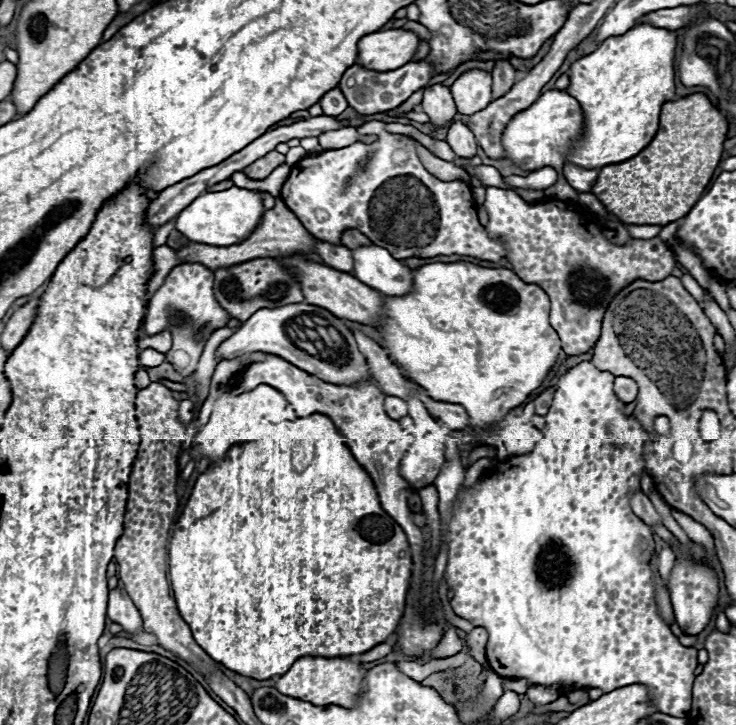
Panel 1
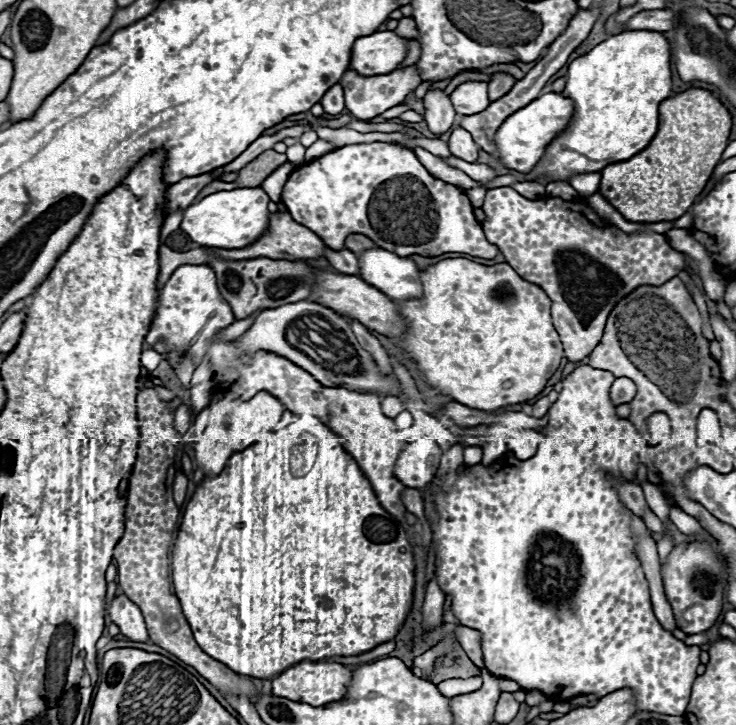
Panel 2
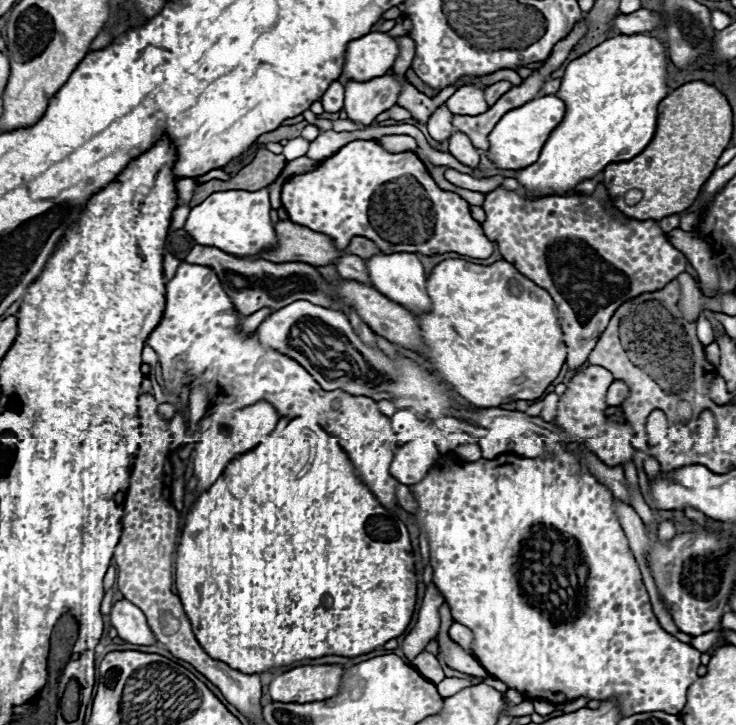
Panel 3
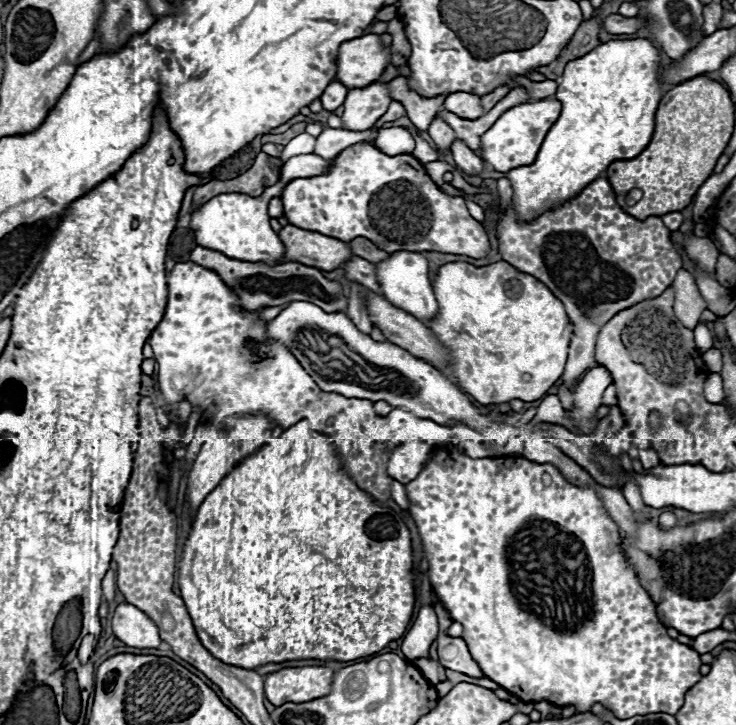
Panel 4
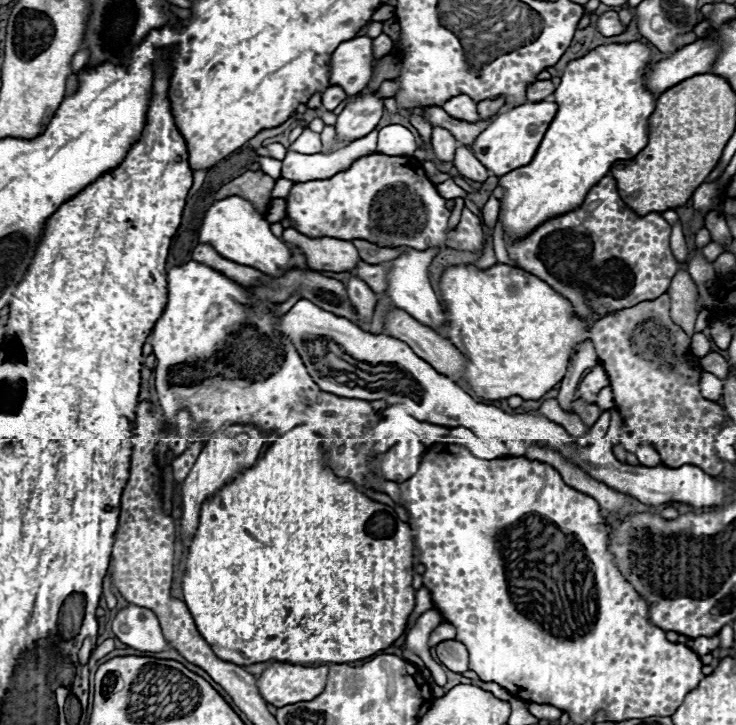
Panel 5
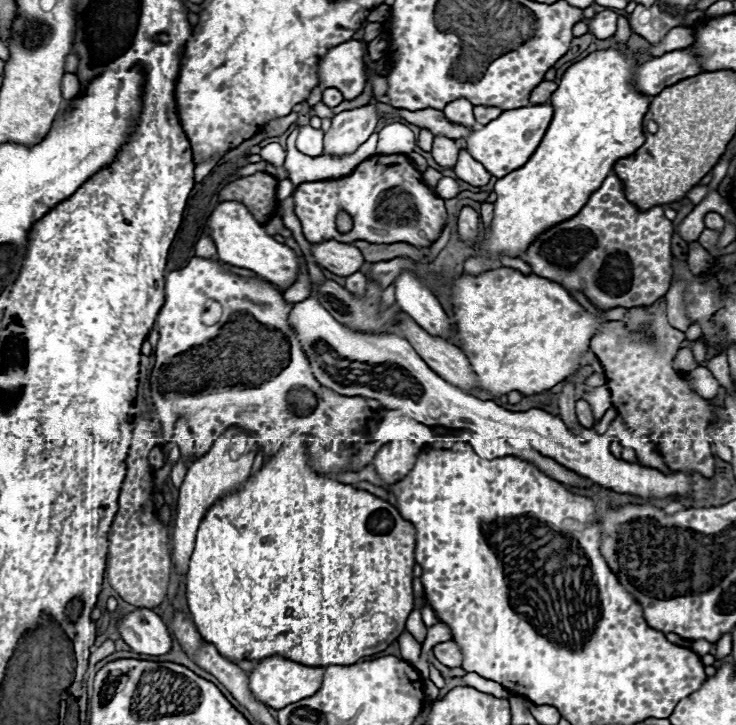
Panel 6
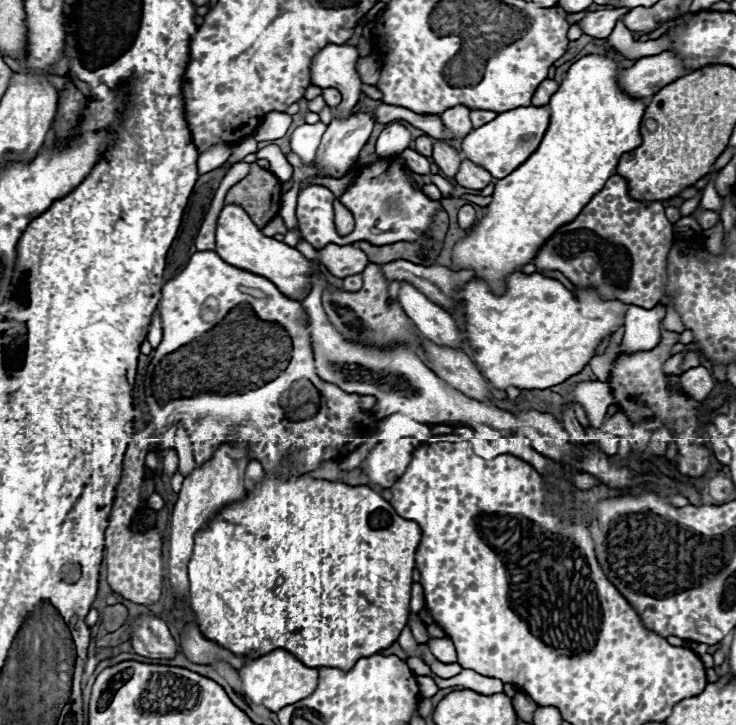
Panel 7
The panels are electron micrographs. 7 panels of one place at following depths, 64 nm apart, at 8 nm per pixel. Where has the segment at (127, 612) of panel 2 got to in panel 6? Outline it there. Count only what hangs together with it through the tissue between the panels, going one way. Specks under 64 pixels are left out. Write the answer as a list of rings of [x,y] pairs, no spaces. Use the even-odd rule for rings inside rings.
[[[148,608],[126,614],[116,628],[122,640],[138,654],[162,656],[172,650],[172,638],[164,620]]]

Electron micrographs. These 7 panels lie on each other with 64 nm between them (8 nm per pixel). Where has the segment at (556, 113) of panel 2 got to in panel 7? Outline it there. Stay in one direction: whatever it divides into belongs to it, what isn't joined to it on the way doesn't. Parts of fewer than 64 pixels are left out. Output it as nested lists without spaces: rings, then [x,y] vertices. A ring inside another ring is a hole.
[[[528,106],[528,108],[516,108],[504,114],[498,114],[488,124],[474,128],[460,144],[460,156],[464,160],[470,160],[484,170],[488,170],[494,178],[504,178],[512,170],[516,170],[520,164],[524,164],[530,154],[540,144],[540,138],[544,136],[544,130],[548,128],[548,108],[546,106]]]

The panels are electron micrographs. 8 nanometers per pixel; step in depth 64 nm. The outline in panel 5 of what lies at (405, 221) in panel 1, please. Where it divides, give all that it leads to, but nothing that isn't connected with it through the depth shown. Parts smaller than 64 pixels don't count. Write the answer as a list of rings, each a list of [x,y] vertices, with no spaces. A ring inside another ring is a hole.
[[[368,154],[332,178],[296,182],[286,198],[286,210],[288,218],[296,224],[296,230],[308,238],[364,238],[378,246],[408,246],[414,250],[426,250],[442,244],[458,250],[480,252],[484,246],[482,220],[468,208],[463,208],[456,228],[446,232],[450,218],[446,200],[426,178],[414,156]]]

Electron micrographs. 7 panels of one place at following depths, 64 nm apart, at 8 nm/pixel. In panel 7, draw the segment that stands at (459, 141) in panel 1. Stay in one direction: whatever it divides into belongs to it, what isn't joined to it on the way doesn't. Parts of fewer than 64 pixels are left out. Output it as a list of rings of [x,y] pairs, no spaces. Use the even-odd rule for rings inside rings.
[[[464,160],[464,162],[460,164],[460,170],[458,170],[458,174],[456,174],[454,180],[456,180],[456,184],[460,184],[460,186],[464,186],[464,188],[482,190],[482,188],[486,188],[486,186],[490,184],[492,176],[490,176],[484,168],[476,166],[474,162]]]

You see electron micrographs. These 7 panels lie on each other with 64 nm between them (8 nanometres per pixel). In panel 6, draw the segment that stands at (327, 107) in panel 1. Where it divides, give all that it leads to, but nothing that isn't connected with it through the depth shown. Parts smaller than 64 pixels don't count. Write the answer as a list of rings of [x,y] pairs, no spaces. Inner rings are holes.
[[[326,88],[326,90],[324,90],[324,98],[322,98],[322,102],[324,102],[328,108],[338,106],[342,100],[344,100],[344,98],[342,98],[340,90],[336,90],[336,88]]]

